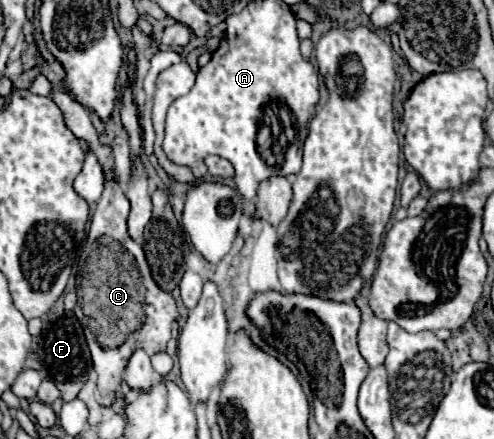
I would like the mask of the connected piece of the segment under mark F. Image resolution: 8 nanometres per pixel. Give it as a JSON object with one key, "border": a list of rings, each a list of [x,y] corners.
{"border":[[[52,310],[50,314],[46,314],[42,318],[44,322],[44,328],[42,328],[42,334],[38,338],[38,358],[40,358],[40,364],[46,374],[48,380],[52,380],[58,390],[62,392],[62,398],[64,402],[70,402],[78,396],[80,388],[84,386],[84,382],[88,380],[88,366],[90,366],[90,350],[86,346],[86,338],[84,338],[84,332],[82,332],[82,326],[80,322],[76,320],[74,312],[56,312]]]}

